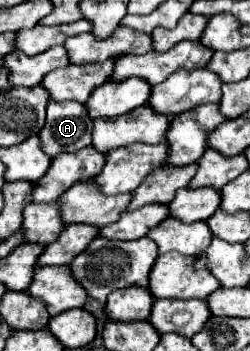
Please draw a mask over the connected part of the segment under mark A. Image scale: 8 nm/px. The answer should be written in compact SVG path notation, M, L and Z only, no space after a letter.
M74 100L48 102L46 124L38 134L42 138L42 150L54 158L60 152L78 152L92 144L92 120L86 114L86 106Z

